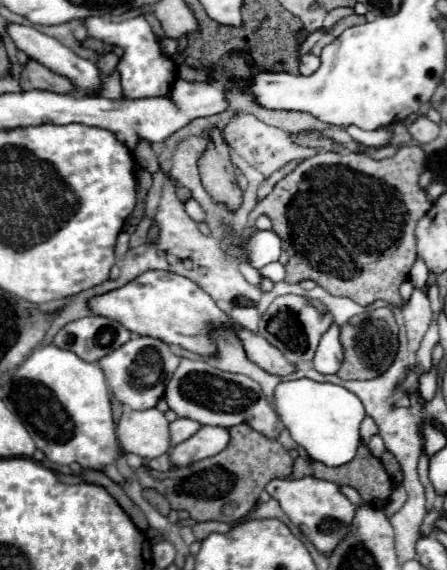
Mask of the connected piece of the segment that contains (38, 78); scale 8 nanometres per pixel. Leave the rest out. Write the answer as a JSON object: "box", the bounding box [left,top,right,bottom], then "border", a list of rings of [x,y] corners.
{"box":[20,60,76,94],"border":[[[30,60],[20,74],[20,86],[22,90],[48,90],[48,92],[56,92],[56,94],[70,94],[76,90],[76,86],[60,76],[50,72],[46,66],[38,64],[36,60]]]}

